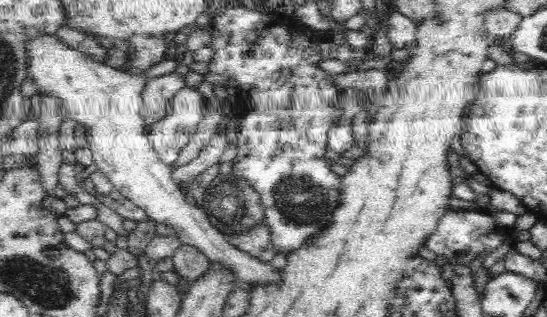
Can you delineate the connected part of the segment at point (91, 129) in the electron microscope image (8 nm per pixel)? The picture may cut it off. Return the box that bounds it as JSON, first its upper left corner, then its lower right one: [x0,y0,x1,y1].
[25,35,281,286]

